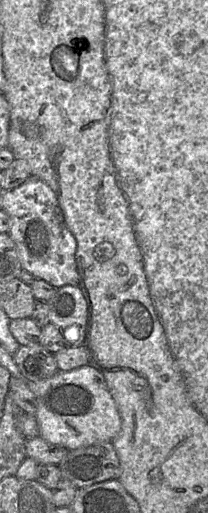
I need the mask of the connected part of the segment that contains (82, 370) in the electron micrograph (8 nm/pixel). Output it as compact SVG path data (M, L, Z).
M90 364L70 371L59 370L52 377L40 380L26 380L37 401L36 420L40 429L40 437L45 441L75 450L102 442L112 442L120 433L121 416L117 404L111 395L103 374Z

